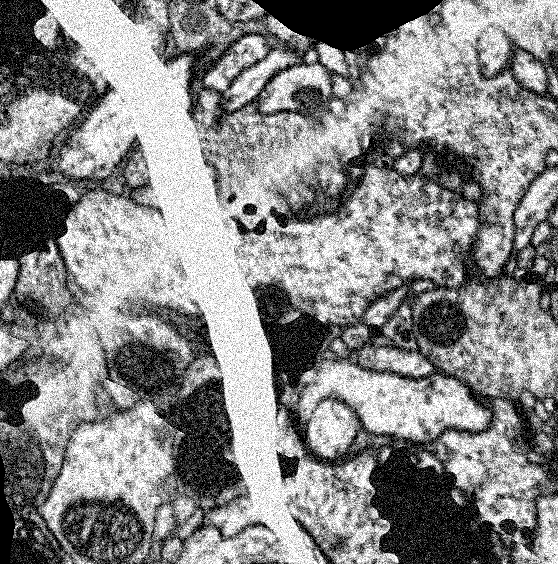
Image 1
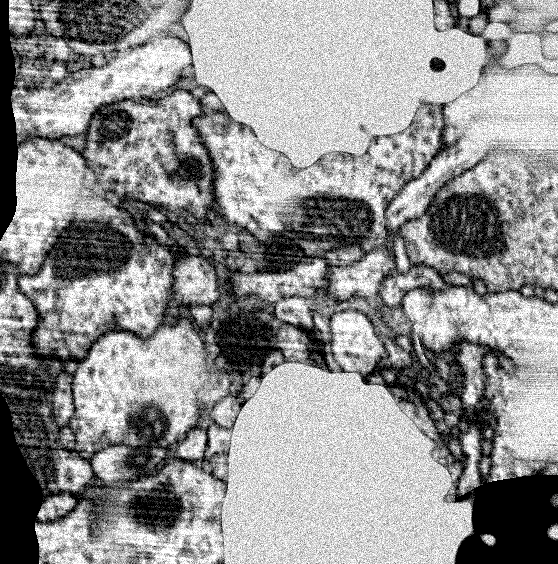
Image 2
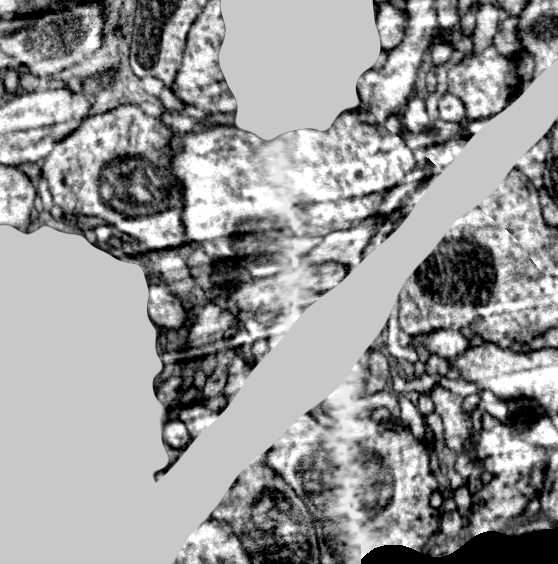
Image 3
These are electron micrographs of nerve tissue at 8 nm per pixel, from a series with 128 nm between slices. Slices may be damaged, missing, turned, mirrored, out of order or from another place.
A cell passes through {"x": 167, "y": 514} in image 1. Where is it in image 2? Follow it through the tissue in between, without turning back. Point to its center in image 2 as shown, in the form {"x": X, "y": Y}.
{"x": 218, "y": 387}

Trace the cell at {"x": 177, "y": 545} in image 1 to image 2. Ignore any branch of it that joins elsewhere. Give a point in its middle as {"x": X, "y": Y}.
{"x": 193, "y": 448}

